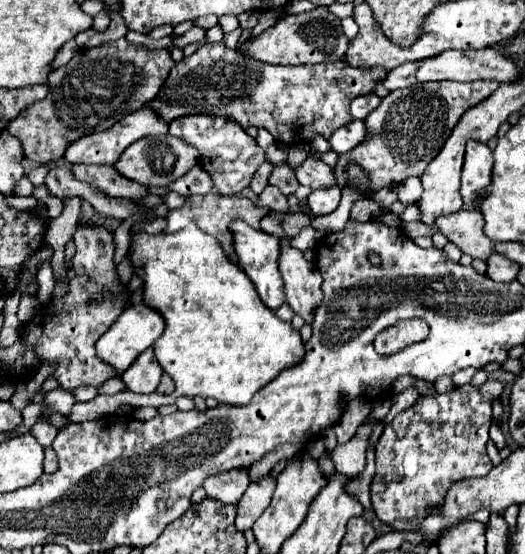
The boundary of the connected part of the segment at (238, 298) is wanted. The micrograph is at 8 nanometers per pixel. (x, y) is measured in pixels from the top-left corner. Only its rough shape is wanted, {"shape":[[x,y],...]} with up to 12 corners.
{"shape":[[194,226],[130,234],[152,348],[176,382],[74,404],[68,422],[178,396],[244,406],[298,364],[292,324]]}

